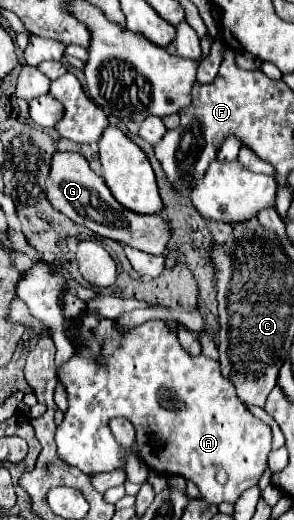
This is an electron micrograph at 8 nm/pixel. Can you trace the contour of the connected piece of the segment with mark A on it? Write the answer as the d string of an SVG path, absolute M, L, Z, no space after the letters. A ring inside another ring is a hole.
M80 312L76 318L74 318L74 324L72 324L72 334L74 334L74 344L76 344L76 352L72 354L72 358L60 368L58 372L58 380L62 382L66 394L68 394L68 412L62 420L62 424L56 428L56 434L54 434L54 442L56 442L56 454L58 458L68 464L68 466L76 466L78 470L82 470L84 474L88 476L94 476L98 472L110 472L110 470L124 470L126 468L126 458L128 454L134 454L138 456L150 470L158 472L158 474L176 474L176 476L182 476L190 482L194 482L198 488L200 488L200 494L202 494L202 500L206 500L208 504L222 504L222 502L236 502L240 498L240 494L250 488L250 486L256 486L264 468L266 468L266 458L268 458L268 452L272 450L270 448L270 442L272 442L272 432L270 432L270 426L266 422L262 422L260 418L252 416L246 406L240 402L240 398L236 396L236 388L234 384L222 376L220 372L220 364L206 358L206 356L190 356L178 342L176 334L168 328L166 322L162 320L150 320L150 322L144 322L140 326L134 326L134 328L126 328L124 332L118 330L118 322L116 320L110 320L110 318L104 318L100 314L94 314L94 312ZM116 416L122 416L126 420L132 422L134 430L136 430L136 442L130 446L130 448L122 448L110 428L108 428L108 420L110 418L116 418Z

